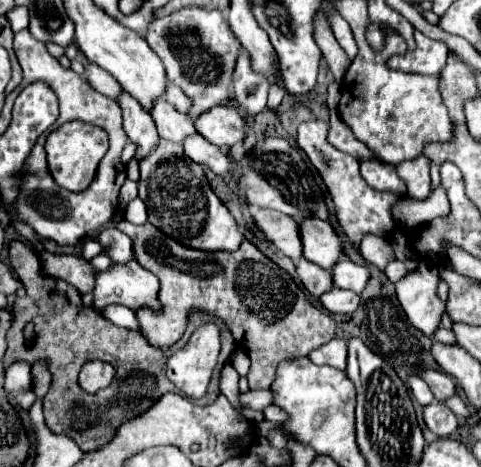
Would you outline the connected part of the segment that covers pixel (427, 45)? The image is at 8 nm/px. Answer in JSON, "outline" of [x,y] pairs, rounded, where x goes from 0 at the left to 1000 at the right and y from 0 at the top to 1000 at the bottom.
{"outline":[[[867,64],[859,71],[859,84],[863,84],[863,105],[842,109],[838,122],[817,118],[805,131],[805,141],[819,150],[850,152],[850,156],[913,161],[929,135],[929,101],[921,90],[892,84]]]}

